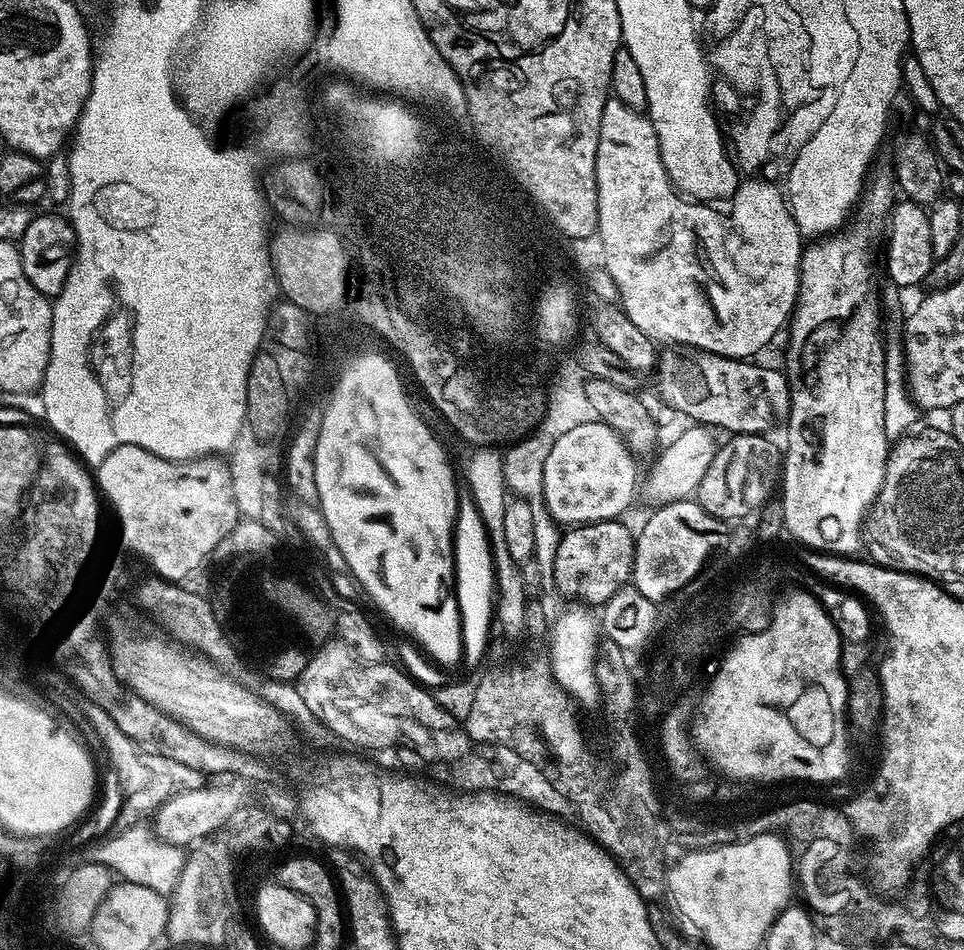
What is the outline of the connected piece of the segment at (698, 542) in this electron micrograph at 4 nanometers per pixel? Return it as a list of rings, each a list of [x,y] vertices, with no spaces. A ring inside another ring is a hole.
[[[695,499],[675,500],[659,505],[648,521],[635,533],[636,553],[631,583],[646,598],[664,602],[675,592],[683,593],[705,571],[709,563],[708,549],[723,540],[719,519],[714,518]]]

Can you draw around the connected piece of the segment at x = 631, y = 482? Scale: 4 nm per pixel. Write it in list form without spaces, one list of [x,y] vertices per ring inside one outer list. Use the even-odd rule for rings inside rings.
[[[597,418],[584,426],[567,431],[562,438],[552,440],[550,458],[546,458],[544,471],[544,505],[553,520],[560,526],[579,526],[597,524],[603,520],[615,520],[623,517],[623,512],[632,504],[632,495],[636,492],[637,457],[622,442],[622,438],[603,420]]]

